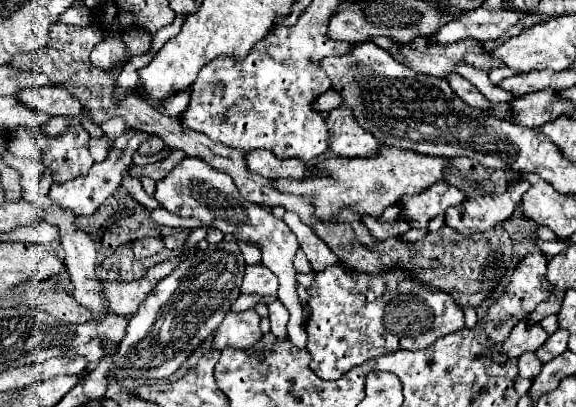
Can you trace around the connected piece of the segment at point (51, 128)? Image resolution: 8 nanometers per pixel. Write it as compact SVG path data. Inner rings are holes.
M58 116L44 124L42 130L50 137L57 137L68 128L68 125L69 121L67 118Z

